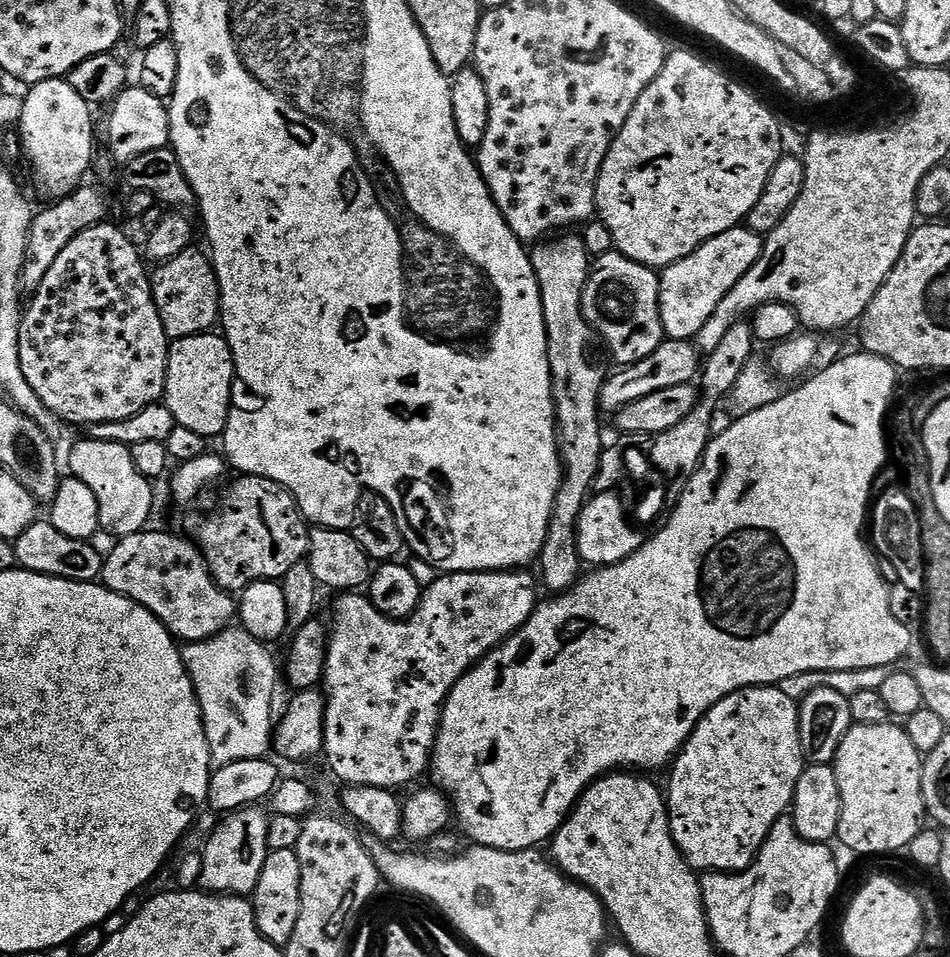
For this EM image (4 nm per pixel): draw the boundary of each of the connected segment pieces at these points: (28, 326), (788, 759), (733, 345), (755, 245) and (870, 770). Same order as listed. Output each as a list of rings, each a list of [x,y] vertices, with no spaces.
[[[111,222],[96,224],[92,228],[82,230],[72,239],[70,246],[66,246],[66,250],[62,250],[62,254],[58,254],[54,266],[50,266],[50,270],[44,275],[42,282],[31,293],[32,301],[29,304],[27,301],[20,322],[18,350],[22,358],[22,370],[26,374],[30,386],[34,386],[34,394],[38,394],[38,398],[42,398],[46,410],[50,410],[57,421],[64,423],[65,420],[68,424],[85,424],[85,426],[117,424],[126,418],[134,418],[134,414],[146,410],[146,406],[157,403],[163,397],[170,341],[162,326],[158,306],[152,297],[152,281],[149,269],[144,269],[144,264],[146,265],[146,260],[141,249],[139,252],[132,245],[131,238],[122,229],[115,228]]]
[[[761,686],[759,688],[743,688],[740,692],[722,698],[698,722],[691,736],[680,749],[674,763],[671,765],[672,777],[666,784],[666,799],[668,802],[668,821],[672,837],[684,861],[697,873],[706,872],[744,872],[756,860],[757,854],[762,850],[770,830],[774,830],[774,822],[778,822],[791,809],[794,790],[798,786],[798,778],[802,778],[806,761],[802,750],[800,737],[800,709],[797,701],[792,700],[779,686]]]
[[[748,322],[735,324],[729,332],[722,334],[722,342],[718,342],[718,350],[707,353],[698,376],[703,399],[697,403],[695,410],[688,412],[686,418],[682,418],[682,422],[678,422],[678,426],[670,426],[670,430],[655,433],[653,440],[656,441],[652,444],[653,469],[665,465],[677,473],[681,472],[679,475],[684,478],[690,478],[696,473],[700,460],[708,448],[708,442],[714,435],[712,430],[714,414],[731,392],[734,382],[738,382],[738,374],[742,374],[742,370],[746,370],[746,366],[754,359],[752,347],[757,347],[757,344],[756,337],[752,335],[752,325]]]
[[[747,226],[731,228],[726,234],[710,238],[694,254],[674,262],[659,273],[660,278],[660,313],[664,335],[669,340],[692,340],[706,326],[710,314],[718,310],[718,304],[758,262],[764,249],[765,237],[752,232]]]
[[[896,722],[862,726],[853,724],[838,746],[834,761],[838,790],[842,794],[842,814],[840,815],[839,843],[844,843],[852,852],[860,856],[884,856],[887,852],[903,853],[910,842],[925,827],[926,809],[922,794],[922,753],[916,749],[908,737],[907,727],[900,728]]]

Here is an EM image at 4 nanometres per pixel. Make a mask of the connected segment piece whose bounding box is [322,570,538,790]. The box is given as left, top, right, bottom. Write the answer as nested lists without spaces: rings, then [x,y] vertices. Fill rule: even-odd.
[[[509,570],[507,572],[450,572],[447,574],[440,574],[434,583],[423,589],[420,605],[414,610],[412,616],[408,616],[405,620],[392,620],[386,614],[382,614],[374,607],[372,601],[368,599],[367,595],[364,594],[340,594],[335,597],[336,599],[336,609],[332,612],[332,622],[330,621],[330,635],[328,637],[327,645],[327,656],[325,658],[324,674],[322,681],[322,691],[327,699],[328,705],[326,706],[326,718],[324,719],[324,746],[322,749],[323,755],[326,757],[328,755],[328,764],[332,767],[332,772],[341,780],[341,785],[344,786],[354,786],[354,787],[382,787],[388,788],[391,790],[399,790],[398,788],[404,788],[407,784],[415,785],[420,775],[424,771],[429,771],[430,765],[432,763],[432,758],[434,755],[434,749],[436,746],[436,735],[440,729],[440,711],[444,709],[444,704],[448,701],[448,695],[450,690],[456,683],[461,680],[468,671],[470,671],[475,664],[477,664],[483,656],[488,655],[489,652],[492,652],[495,648],[498,647],[503,640],[508,640],[519,628],[526,623],[529,618],[532,617],[532,612],[536,609],[538,603],[538,597],[536,597],[536,584],[538,588],[538,580],[535,575],[531,576],[531,571],[528,570]]]

